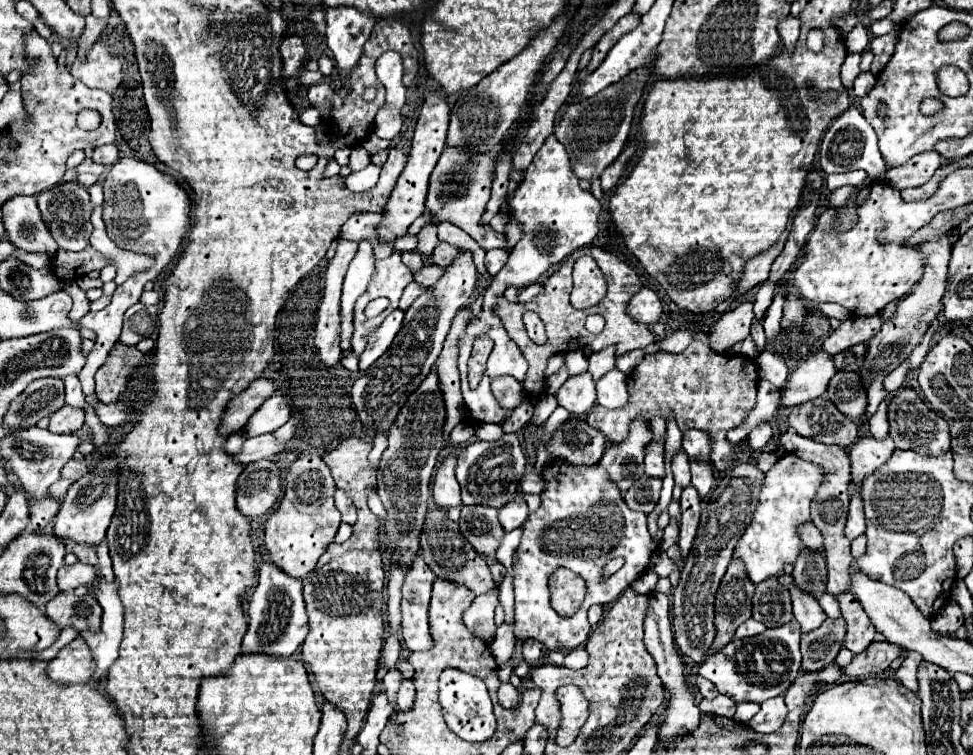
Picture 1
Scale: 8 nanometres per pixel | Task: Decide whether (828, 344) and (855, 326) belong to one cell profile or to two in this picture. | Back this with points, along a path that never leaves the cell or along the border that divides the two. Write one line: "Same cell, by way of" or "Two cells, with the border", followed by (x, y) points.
Same cell, by way of (851, 333)

